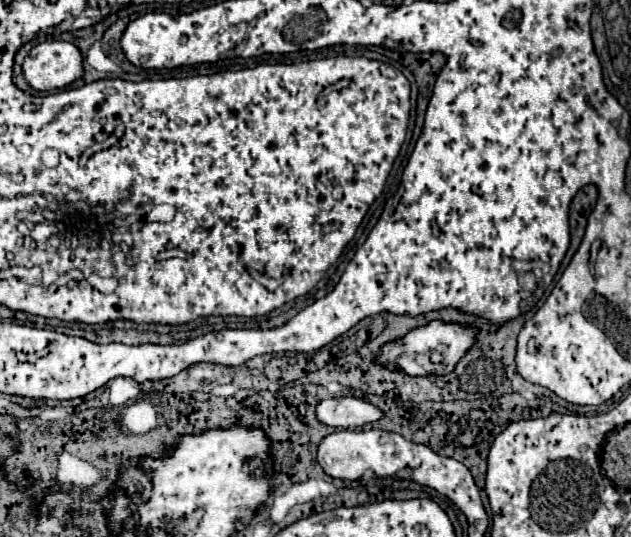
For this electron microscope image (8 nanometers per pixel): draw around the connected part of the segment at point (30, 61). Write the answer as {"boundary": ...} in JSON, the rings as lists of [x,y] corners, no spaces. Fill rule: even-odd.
{"boundary":[[[62,40],[42,42],[30,50],[22,70],[26,82],[34,90],[60,90],[84,74],[80,50]]]}

